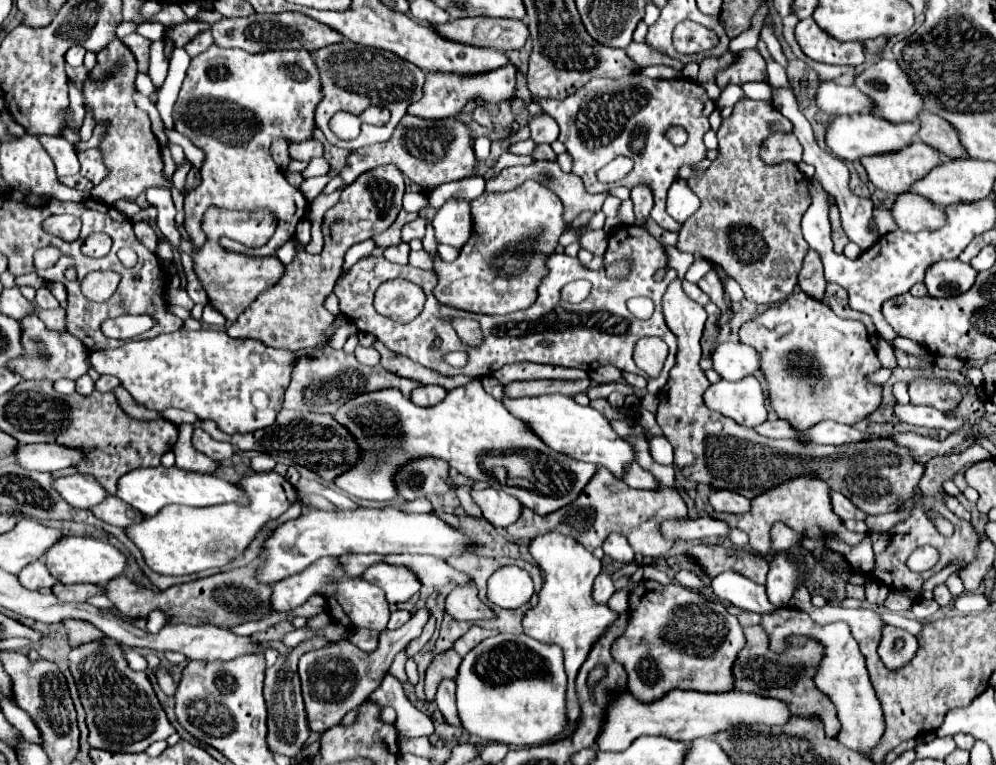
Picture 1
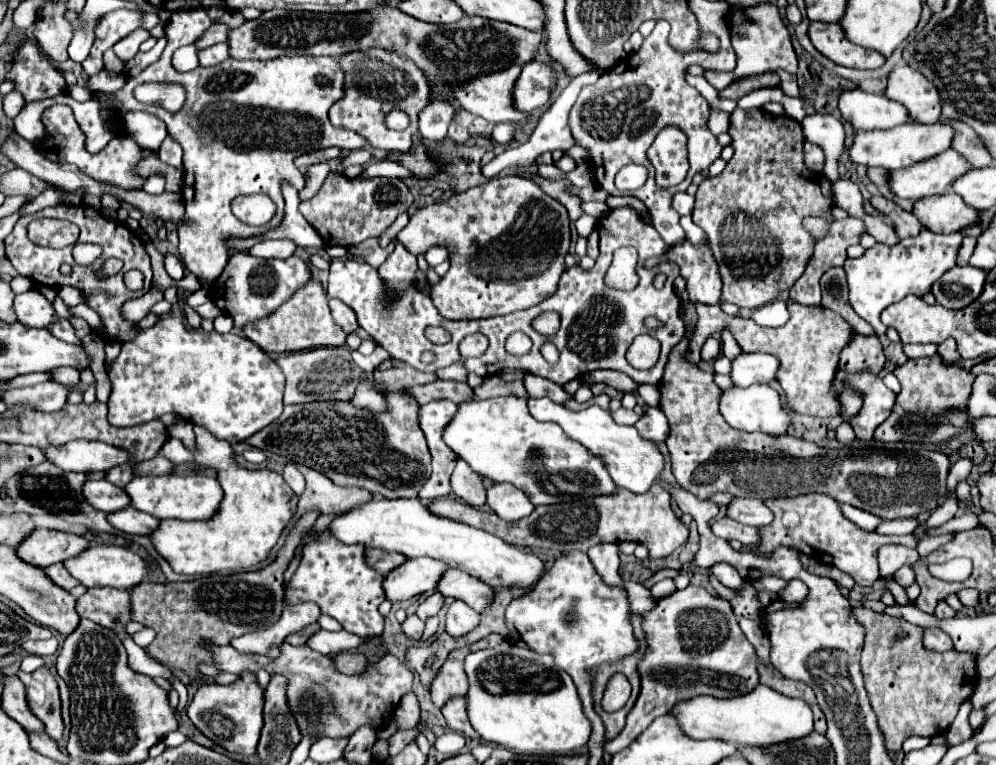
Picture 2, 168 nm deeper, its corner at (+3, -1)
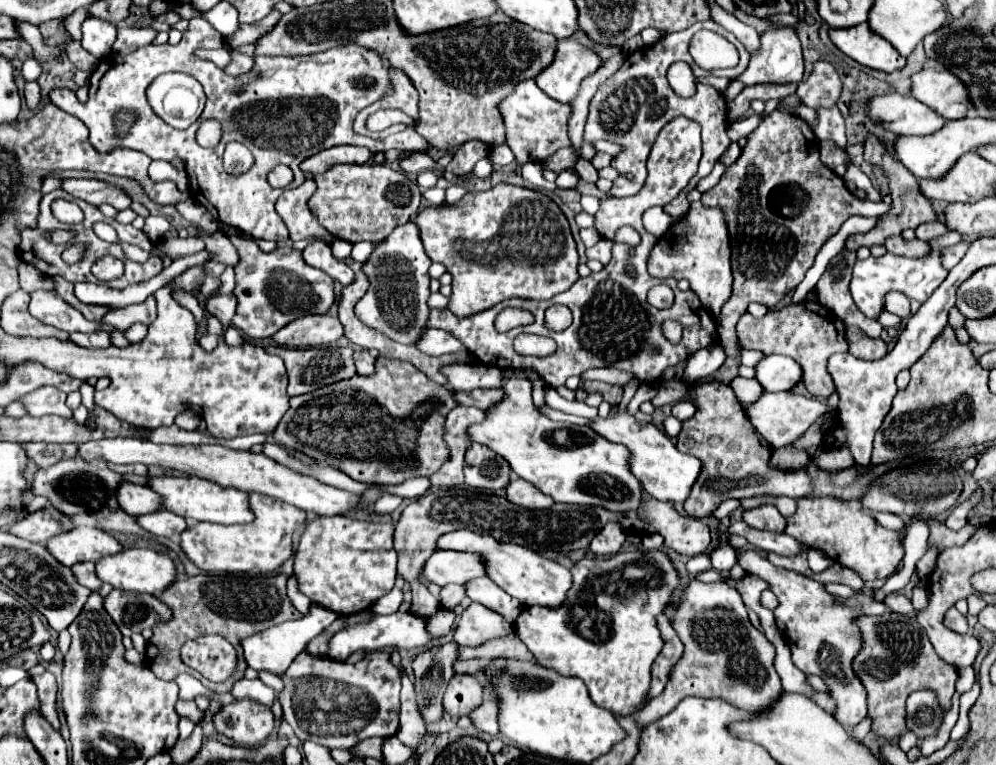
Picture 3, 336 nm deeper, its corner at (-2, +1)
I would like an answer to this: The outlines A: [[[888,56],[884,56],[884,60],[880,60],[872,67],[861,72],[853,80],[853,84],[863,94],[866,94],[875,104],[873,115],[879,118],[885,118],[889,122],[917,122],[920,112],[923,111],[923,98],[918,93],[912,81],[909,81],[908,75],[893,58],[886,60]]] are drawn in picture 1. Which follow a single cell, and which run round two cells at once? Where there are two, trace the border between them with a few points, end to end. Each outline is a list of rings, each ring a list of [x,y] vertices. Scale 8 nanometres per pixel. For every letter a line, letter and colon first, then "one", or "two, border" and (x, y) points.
A: one

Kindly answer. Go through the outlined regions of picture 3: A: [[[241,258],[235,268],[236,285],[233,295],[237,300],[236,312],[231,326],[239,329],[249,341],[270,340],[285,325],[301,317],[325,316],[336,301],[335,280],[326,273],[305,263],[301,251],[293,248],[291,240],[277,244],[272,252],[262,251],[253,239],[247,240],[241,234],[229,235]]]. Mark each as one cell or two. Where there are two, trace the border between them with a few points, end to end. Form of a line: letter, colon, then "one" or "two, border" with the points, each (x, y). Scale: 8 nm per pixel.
A: one

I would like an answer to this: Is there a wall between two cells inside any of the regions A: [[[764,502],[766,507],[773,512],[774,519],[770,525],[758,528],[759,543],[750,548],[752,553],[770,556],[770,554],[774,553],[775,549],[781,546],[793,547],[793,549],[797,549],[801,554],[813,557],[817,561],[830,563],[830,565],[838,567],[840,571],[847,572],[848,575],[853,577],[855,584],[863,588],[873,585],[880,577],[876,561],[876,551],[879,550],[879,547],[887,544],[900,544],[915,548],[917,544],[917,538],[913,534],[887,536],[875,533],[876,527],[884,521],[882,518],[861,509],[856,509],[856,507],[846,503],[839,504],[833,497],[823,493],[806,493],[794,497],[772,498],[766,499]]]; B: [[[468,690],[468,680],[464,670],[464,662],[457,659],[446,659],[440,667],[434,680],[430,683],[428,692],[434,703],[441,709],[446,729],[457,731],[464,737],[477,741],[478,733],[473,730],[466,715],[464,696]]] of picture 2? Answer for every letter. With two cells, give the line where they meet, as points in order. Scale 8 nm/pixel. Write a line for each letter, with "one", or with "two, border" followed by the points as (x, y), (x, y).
A: two, border (839, 504), (839, 510), (845, 517), (861, 528), (873, 532)
B: two, border (463, 696), (452, 695), (439, 707)

